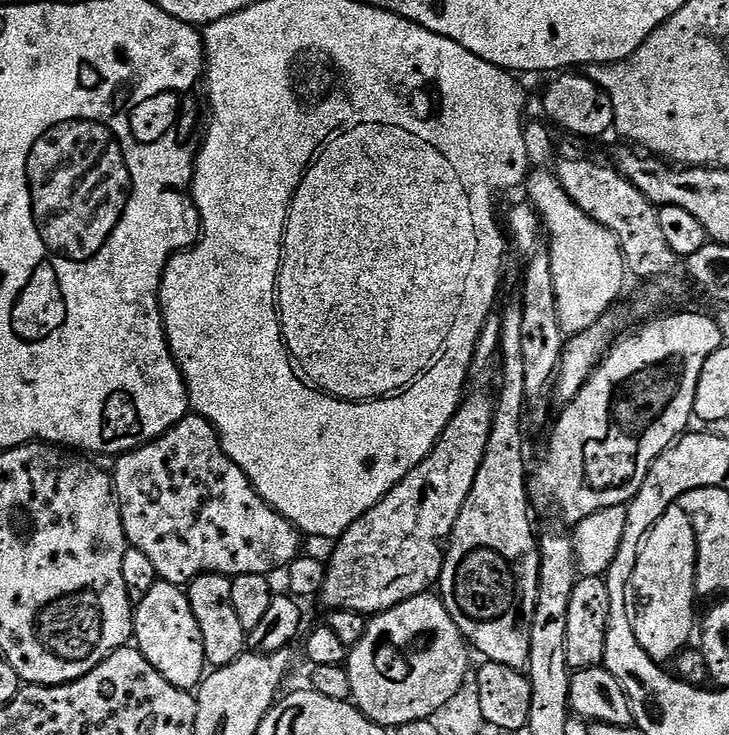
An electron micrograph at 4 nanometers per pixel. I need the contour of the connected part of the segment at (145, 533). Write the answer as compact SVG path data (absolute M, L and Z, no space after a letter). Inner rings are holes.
M189 414L180 419L166 434L162 434L157 440L152 440L144 444L141 448L136 448L133 452L126 452L116 461L116 471L114 473L114 495L120 506L120 517L124 533L131 547L142 550L146 558L150 558L150 563L154 565L157 577L166 584L179 584L187 586L206 572L217 572L220 576L235 578L242 574L258 574L268 576L275 568L287 569L288 565L296 559L301 551L301 533L285 518L278 514L268 505L260 495L257 494L255 486L248 481L248 475L222 450L220 445L220 435L216 433L216 427L206 418L195 414Z

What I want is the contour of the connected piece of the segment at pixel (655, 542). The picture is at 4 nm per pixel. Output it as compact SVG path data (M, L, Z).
M674 503L668 507L666 514L662 514L662 518L658 518L658 522L654 522L654 526L648 531L642 543L640 543L640 553L636 559L636 565L634 566L634 574L630 574L630 582L628 583L628 589L626 590L626 618L630 618L630 630L634 630L634 638L638 638L638 646L642 646L642 650L646 650L646 654L650 659L657 662L675 661L677 655L683 652L684 649L689 647L690 641L693 639L694 633L698 628L698 616L696 620L696 601L698 601L698 595L696 593L695 586L696 578L696 536L694 526L692 525L692 518L690 514L682 510L677 503Z

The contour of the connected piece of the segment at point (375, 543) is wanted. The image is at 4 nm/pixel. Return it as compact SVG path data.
M469 391L441 434L436 449L338 537L332 557L326 560L324 584L318 597L325 609L361 614L388 612L410 598L425 595L431 589L428 587L439 581L448 537L452 535L454 522L458 522L458 514L462 514L462 506L466 506L478 466L482 466L482 454L486 454L486 442L490 442L495 413L496 402L491 395Z

